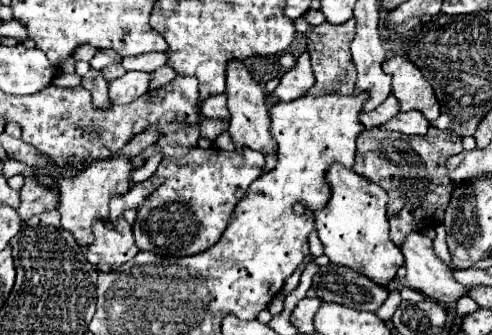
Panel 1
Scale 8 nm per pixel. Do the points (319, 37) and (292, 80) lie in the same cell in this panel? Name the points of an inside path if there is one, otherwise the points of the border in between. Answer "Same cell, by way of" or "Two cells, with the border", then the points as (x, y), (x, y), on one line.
Two cells, with the border (307, 51), (310, 53), (311, 56), (311, 67), (315, 76), (314, 87), (311, 90), (308, 90), (308, 93)

